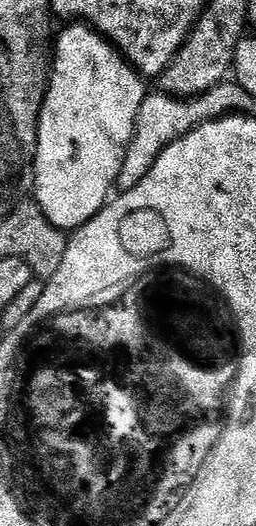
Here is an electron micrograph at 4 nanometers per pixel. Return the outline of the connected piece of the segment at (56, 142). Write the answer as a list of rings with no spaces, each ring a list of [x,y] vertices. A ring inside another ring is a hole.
[[[81,21],[63,27],[56,35],[50,86],[38,122],[32,195],[52,225],[73,233],[111,198],[148,87],[106,36]]]

